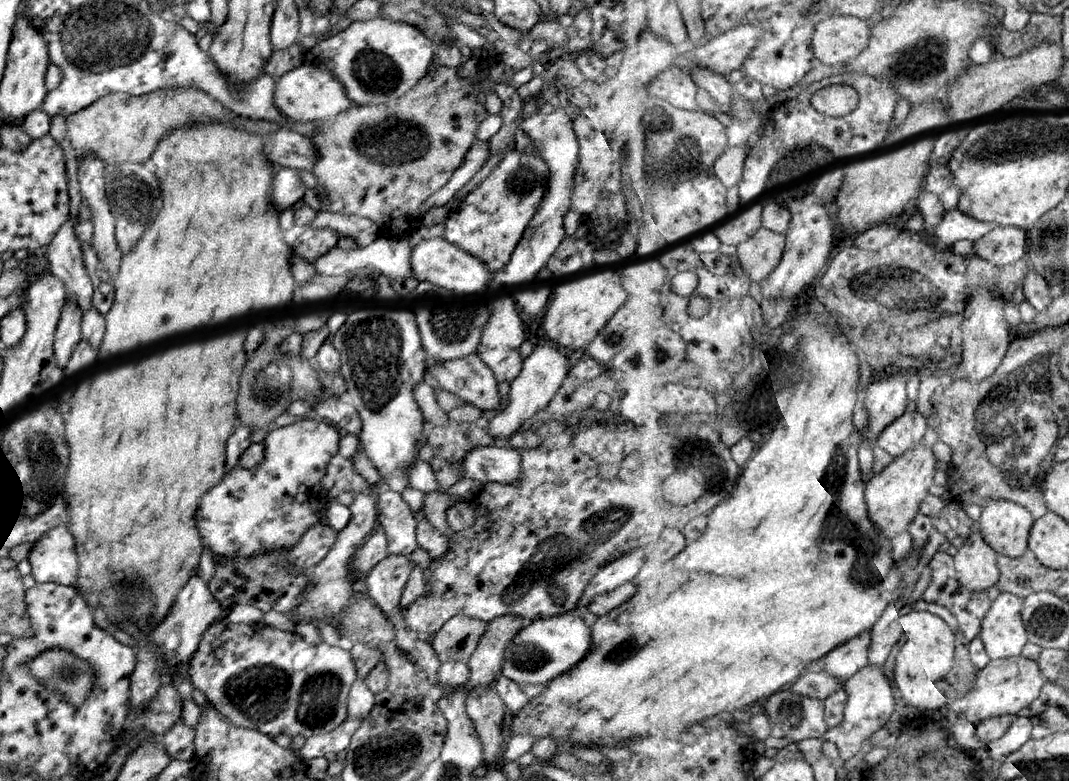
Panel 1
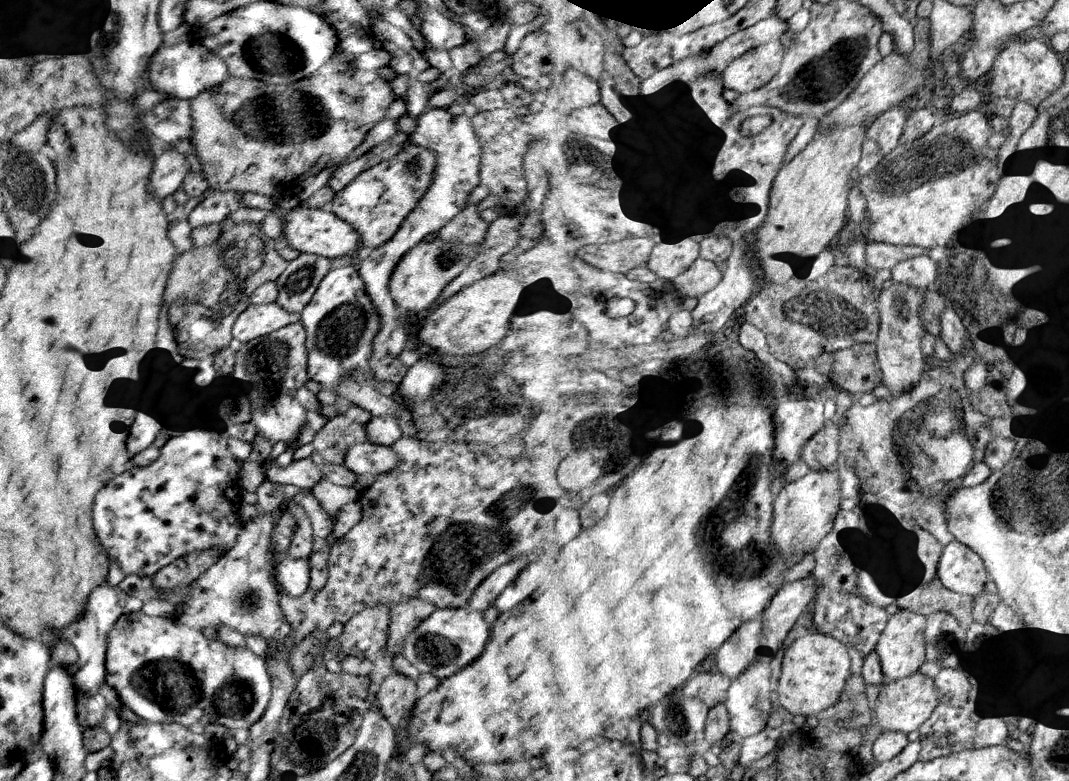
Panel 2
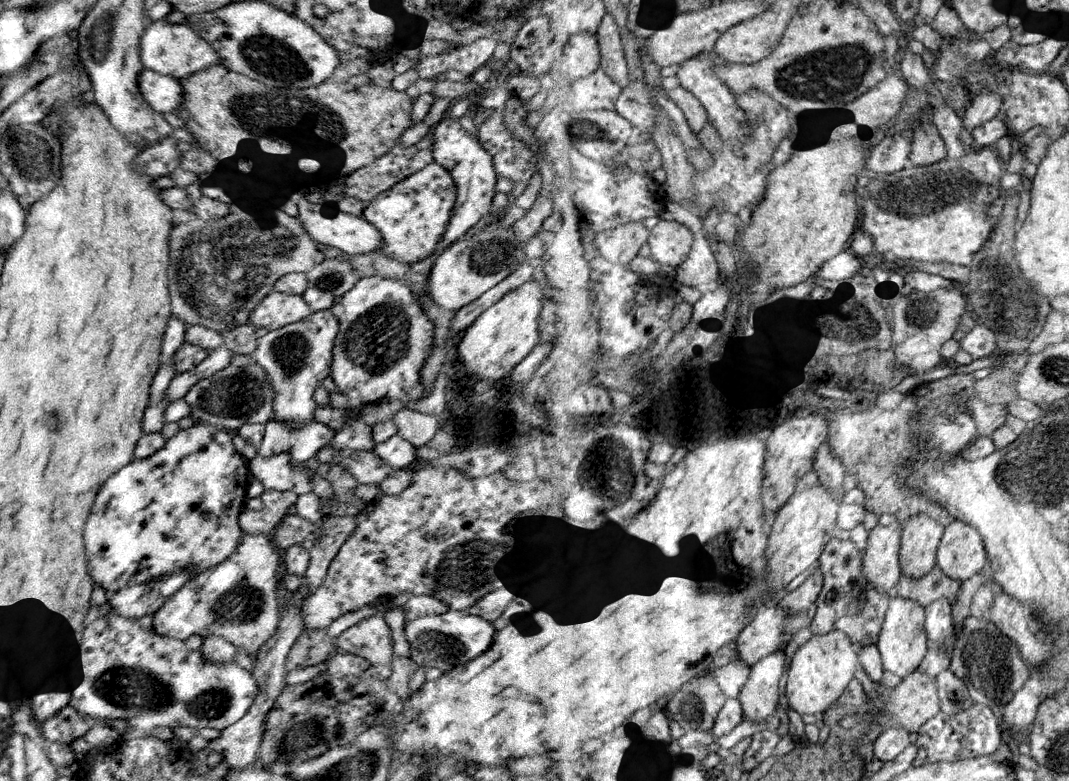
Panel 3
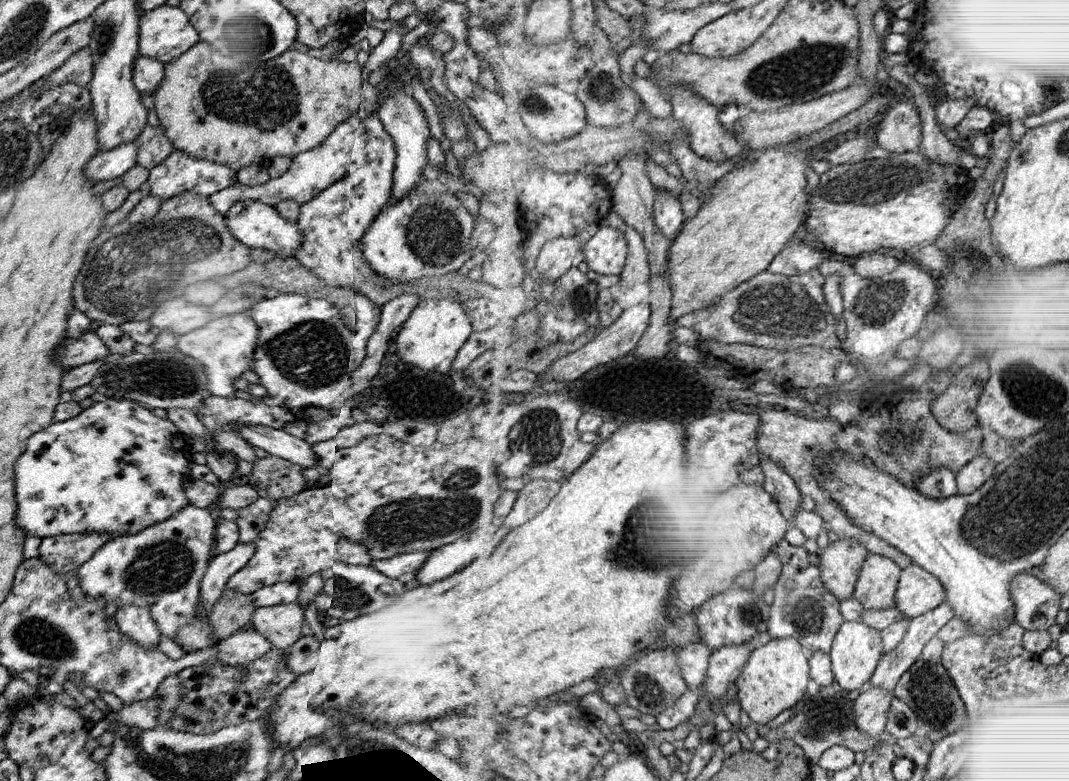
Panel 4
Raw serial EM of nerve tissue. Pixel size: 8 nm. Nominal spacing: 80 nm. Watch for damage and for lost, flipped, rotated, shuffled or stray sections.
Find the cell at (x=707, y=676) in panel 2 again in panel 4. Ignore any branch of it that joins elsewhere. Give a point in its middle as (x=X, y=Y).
(x=693, y=665)

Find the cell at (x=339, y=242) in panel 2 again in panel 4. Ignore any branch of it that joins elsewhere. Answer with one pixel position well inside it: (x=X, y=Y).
(x=256, y=226)

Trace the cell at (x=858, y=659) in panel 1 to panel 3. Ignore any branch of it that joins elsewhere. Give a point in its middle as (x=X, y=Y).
(x=771, y=631)

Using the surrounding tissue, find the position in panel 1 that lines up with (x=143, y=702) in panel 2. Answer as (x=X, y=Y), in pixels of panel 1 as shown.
(x=225, y=711)

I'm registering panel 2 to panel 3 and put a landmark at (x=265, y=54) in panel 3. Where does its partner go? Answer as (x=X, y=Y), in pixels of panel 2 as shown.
(x=261, y=50)

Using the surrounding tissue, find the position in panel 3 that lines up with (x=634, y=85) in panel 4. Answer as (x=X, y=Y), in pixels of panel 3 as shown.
(x=667, y=94)

